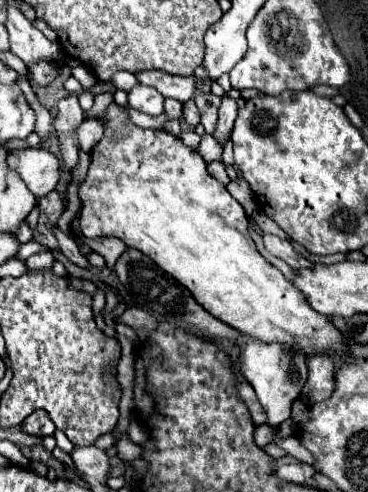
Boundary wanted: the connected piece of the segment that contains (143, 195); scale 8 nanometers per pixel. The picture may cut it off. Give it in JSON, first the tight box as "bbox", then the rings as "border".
{"bbox":[78,103,344,355],"border":[[[112,103],[96,119],[104,125],[104,137],[92,149],[88,175],[78,191],[84,205],[80,215],[80,229],[84,237],[112,235],[122,239],[128,247],[140,249],[156,265],[166,269],[166,273],[186,285],[208,313],[250,337],[264,343],[280,341],[286,345],[298,345],[298,349],[306,355],[344,355],[338,329],[334,329],[324,315],[310,309],[302,293],[298,293],[298,289],[258,253],[252,237],[248,237],[248,219],[242,205],[236,199],[232,203],[232,195],[226,187],[210,177],[206,161],[198,151],[186,147],[180,137],[164,129],[142,129],[134,125],[126,107],[118,103]]]}

